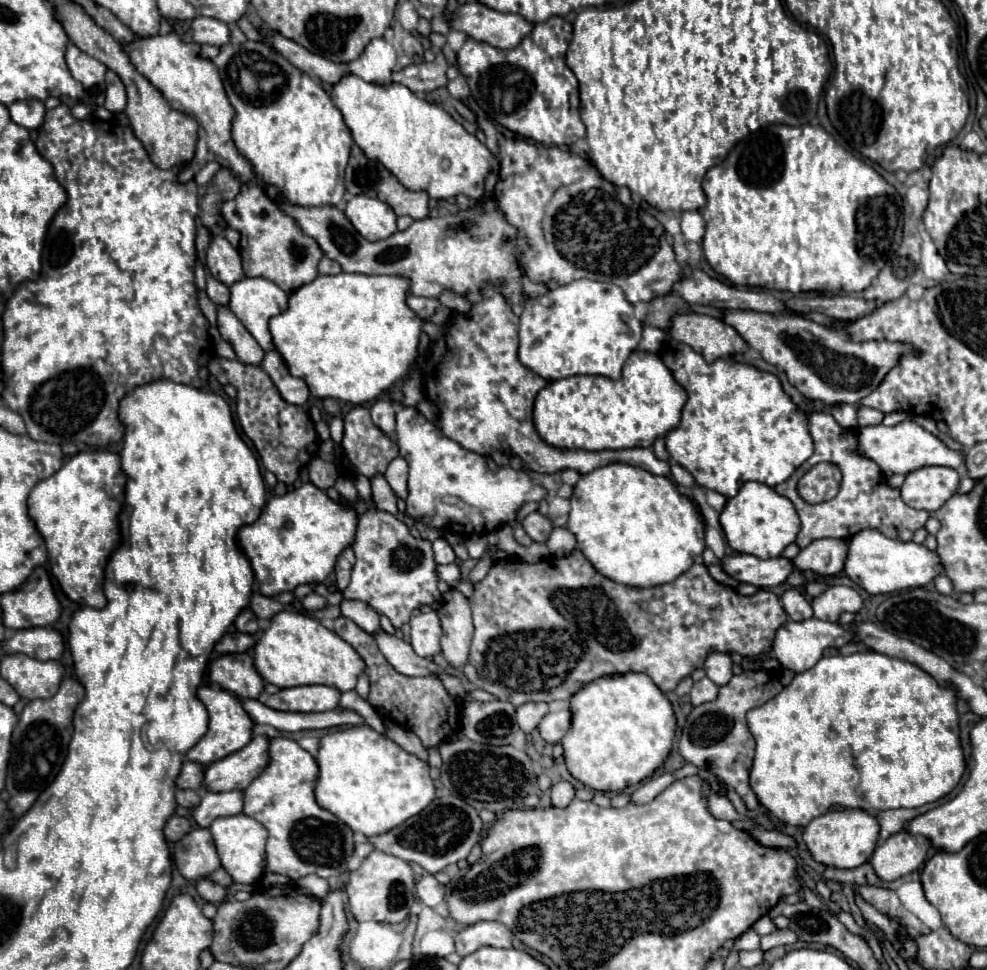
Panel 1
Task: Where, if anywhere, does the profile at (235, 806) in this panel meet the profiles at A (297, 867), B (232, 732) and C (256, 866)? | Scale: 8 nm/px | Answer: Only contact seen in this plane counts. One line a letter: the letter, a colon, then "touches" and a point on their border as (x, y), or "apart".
A: touches (243, 801)
B: apart
C: touches (224, 816)

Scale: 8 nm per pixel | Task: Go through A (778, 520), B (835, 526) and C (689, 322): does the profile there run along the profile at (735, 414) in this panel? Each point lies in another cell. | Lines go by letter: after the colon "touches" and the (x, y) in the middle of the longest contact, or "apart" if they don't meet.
A: touches (748, 481)
B: touches (807, 458)
C: touches (701, 354)

